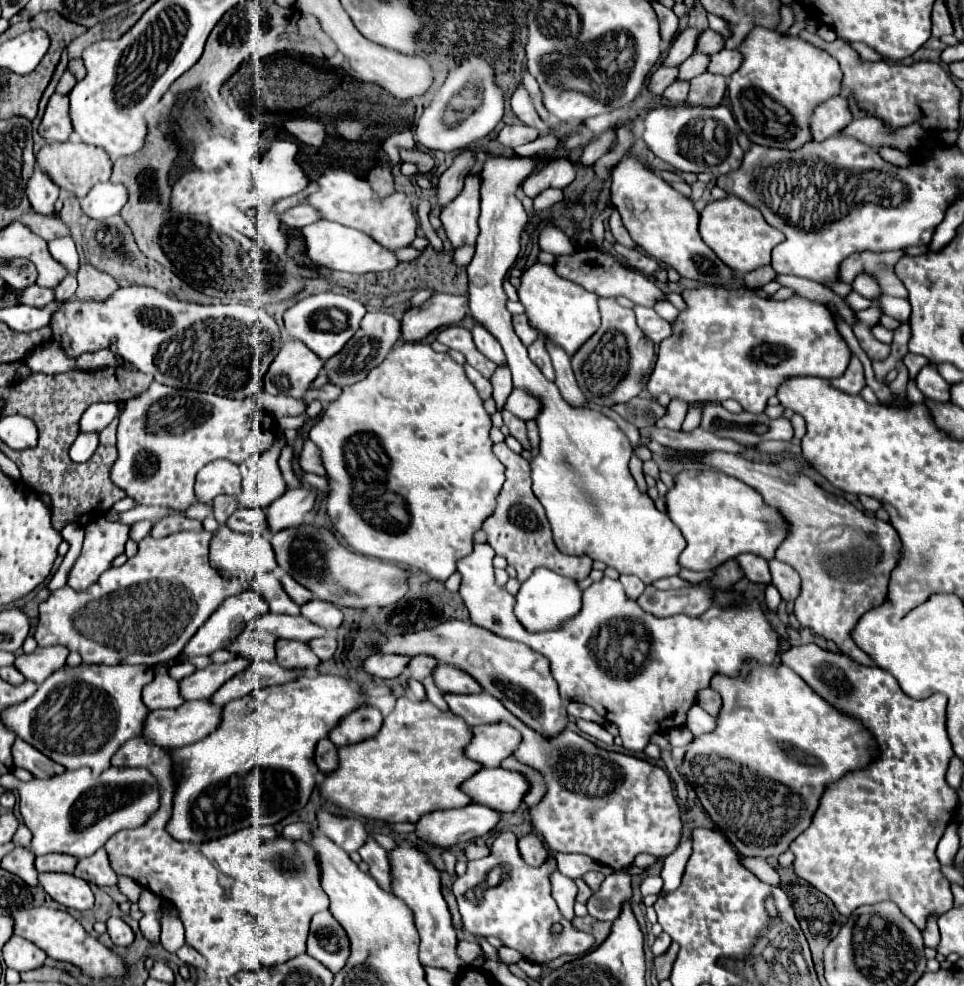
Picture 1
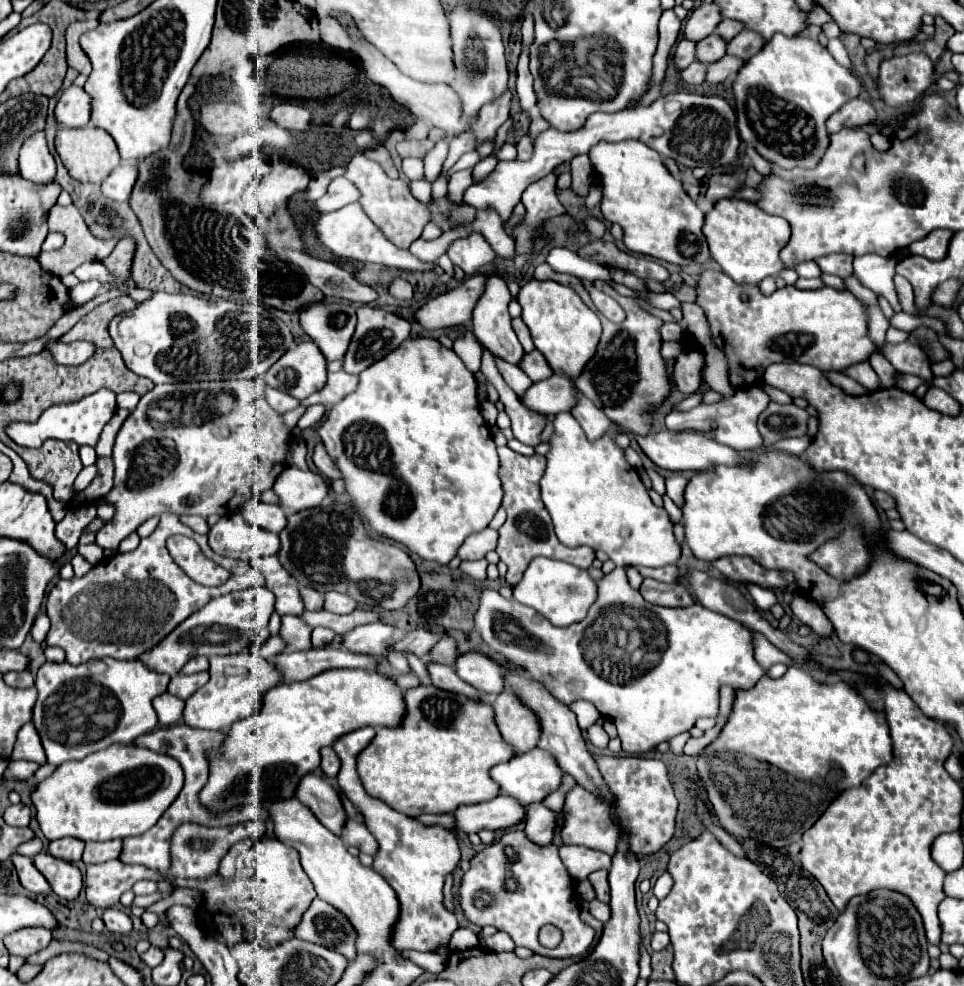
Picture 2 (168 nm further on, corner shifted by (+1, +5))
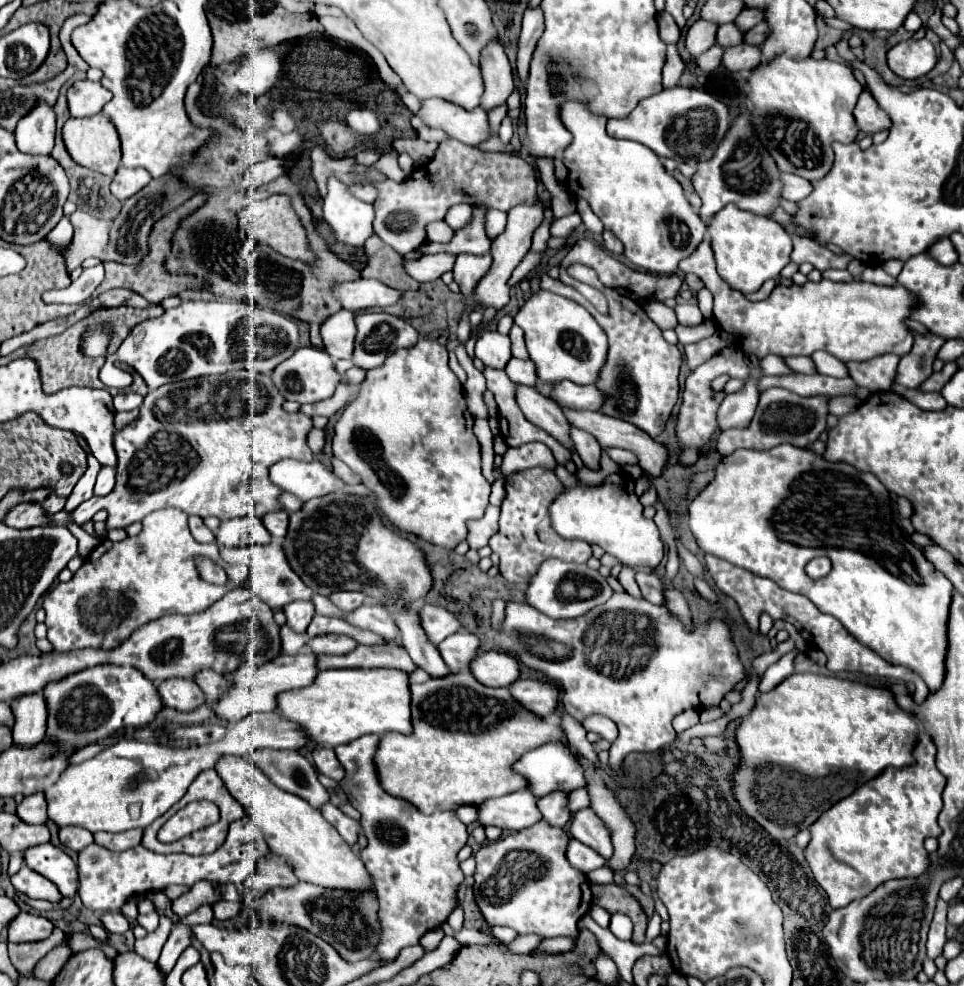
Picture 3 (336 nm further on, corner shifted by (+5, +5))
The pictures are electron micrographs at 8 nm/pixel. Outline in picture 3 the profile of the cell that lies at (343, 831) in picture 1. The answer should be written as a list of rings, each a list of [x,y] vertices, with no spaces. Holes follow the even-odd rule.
[[[255,749],[251,759],[277,787],[303,797],[315,809],[329,801],[327,789],[317,781],[315,767],[299,751]]]

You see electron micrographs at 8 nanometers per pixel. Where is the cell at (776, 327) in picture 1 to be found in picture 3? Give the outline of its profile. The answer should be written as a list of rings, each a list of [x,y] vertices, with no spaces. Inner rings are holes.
[[[709,237],[679,263],[679,271],[695,273],[705,283],[715,299],[713,317],[717,327],[727,333],[737,333],[739,345],[743,339],[743,351],[751,351],[759,359],[769,353],[789,357],[827,351],[841,361],[865,361],[883,353],[897,353],[903,357],[913,347],[913,333],[905,321],[919,301],[899,283],[875,285],[855,279],[849,283],[835,283],[821,279],[819,283],[807,281],[801,287],[795,283],[789,287],[777,285],[767,299],[753,303],[717,275]]]

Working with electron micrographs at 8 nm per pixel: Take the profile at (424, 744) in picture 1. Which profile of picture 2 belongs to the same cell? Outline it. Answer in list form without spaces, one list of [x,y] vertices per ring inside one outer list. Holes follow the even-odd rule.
[[[419,685],[405,691],[405,715],[397,727],[379,727],[373,741],[357,757],[357,773],[371,797],[381,797],[389,807],[409,817],[421,813],[451,813],[457,805],[473,805],[499,795],[489,777],[489,769],[509,761],[513,749],[501,741],[493,725],[493,709],[487,701],[467,701],[455,693],[445,693],[433,685]]]

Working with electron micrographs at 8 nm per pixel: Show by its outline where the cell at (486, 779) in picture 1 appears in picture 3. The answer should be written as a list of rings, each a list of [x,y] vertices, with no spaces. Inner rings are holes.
[[[545,743],[521,757],[515,765],[537,797],[553,789],[579,789],[587,785],[585,769],[573,751],[563,743]]]

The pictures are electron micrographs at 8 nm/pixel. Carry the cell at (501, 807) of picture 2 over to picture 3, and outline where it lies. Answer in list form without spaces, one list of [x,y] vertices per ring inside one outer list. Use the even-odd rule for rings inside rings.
[[[529,789],[489,799],[479,805],[479,823],[483,827],[497,825],[501,829],[521,831],[541,821],[541,817],[543,815],[537,809],[537,797]]]

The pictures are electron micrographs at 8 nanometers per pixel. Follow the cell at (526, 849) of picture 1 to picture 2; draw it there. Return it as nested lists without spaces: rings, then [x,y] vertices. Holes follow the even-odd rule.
[[[533,803],[527,807],[527,821],[525,821],[525,835],[535,845],[549,845],[555,833],[557,813],[549,811],[541,803]]]

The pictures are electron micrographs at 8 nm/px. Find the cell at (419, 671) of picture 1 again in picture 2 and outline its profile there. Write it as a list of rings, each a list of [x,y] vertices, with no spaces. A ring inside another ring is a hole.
[[[441,637],[441,641],[427,653],[427,663],[453,665],[453,657],[457,657],[457,643],[451,637]]]

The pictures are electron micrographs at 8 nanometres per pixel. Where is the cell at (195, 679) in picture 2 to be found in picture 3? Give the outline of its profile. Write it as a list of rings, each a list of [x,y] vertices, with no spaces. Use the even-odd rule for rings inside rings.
[[[165,679],[157,685],[163,707],[187,713],[205,703],[205,695],[199,685],[189,679]]]

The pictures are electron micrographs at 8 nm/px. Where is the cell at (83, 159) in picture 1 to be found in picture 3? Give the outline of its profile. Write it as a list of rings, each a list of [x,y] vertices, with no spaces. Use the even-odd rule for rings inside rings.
[[[103,113],[91,115],[91,117],[81,117],[81,119],[71,117],[63,127],[63,139],[65,139],[65,145],[71,153],[71,157],[79,165],[85,165],[87,169],[99,171],[99,173],[109,175],[109,177],[115,175],[115,171],[119,167],[119,161],[121,161],[121,147],[119,147],[117,129],[109,121],[109,117],[105,117]]]

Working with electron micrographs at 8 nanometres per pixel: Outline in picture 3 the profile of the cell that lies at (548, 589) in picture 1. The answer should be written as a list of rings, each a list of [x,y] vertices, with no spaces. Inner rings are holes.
[[[549,559],[541,565],[537,577],[533,577],[525,595],[527,595],[527,603],[539,609],[541,613],[553,619],[569,619],[569,617],[585,615],[593,607],[603,605],[613,595],[613,589],[599,571],[593,571],[587,565]]]

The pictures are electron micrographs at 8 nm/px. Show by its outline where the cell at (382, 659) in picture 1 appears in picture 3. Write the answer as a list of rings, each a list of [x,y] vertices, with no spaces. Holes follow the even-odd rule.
[[[423,605],[419,609],[419,615],[421,615],[421,623],[427,631],[427,637],[433,645],[439,645],[445,637],[449,637],[461,629],[461,623],[457,621],[457,617],[451,611],[437,607],[437,605]]]

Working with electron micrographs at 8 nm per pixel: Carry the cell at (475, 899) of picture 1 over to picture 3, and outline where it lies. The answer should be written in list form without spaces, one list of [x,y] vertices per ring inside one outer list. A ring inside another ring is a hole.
[[[539,821],[533,827],[511,833],[483,845],[477,853],[475,899],[489,925],[507,925],[517,933],[537,933],[545,939],[557,935],[577,937],[577,921],[593,903],[585,873],[573,869],[565,857],[569,833]]]

